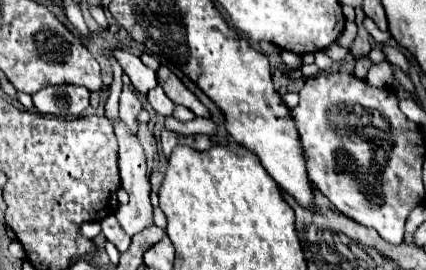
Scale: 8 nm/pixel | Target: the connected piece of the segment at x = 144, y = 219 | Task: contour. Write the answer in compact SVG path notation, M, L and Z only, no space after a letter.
M121 119L115 121L113 129L115 129L117 143L119 143L121 187L129 193L129 203L127 203L127 205L121 205L121 207L115 211L115 217L117 217L119 225L121 225L121 229L123 229L129 237L133 237L135 233L143 231L147 225L153 225L153 205L151 205L151 201L149 201L151 185L149 185L149 175L147 175L147 165L145 165L145 153L143 153L143 147L141 147L139 139L129 133L129 129L125 127L125 123L123 123Z

